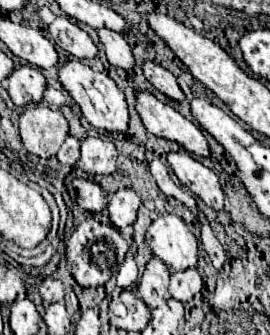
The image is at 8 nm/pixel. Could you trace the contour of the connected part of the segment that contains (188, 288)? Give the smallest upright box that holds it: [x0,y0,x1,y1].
[169,268,203,302]

